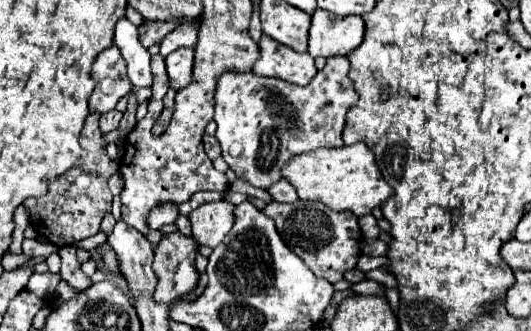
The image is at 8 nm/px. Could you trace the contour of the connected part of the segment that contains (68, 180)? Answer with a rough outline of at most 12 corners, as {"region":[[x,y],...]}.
{"region":[[99,114],[79,136],[81,156],[27,198],[31,226],[55,246],[95,236],[111,212],[119,170]]}

